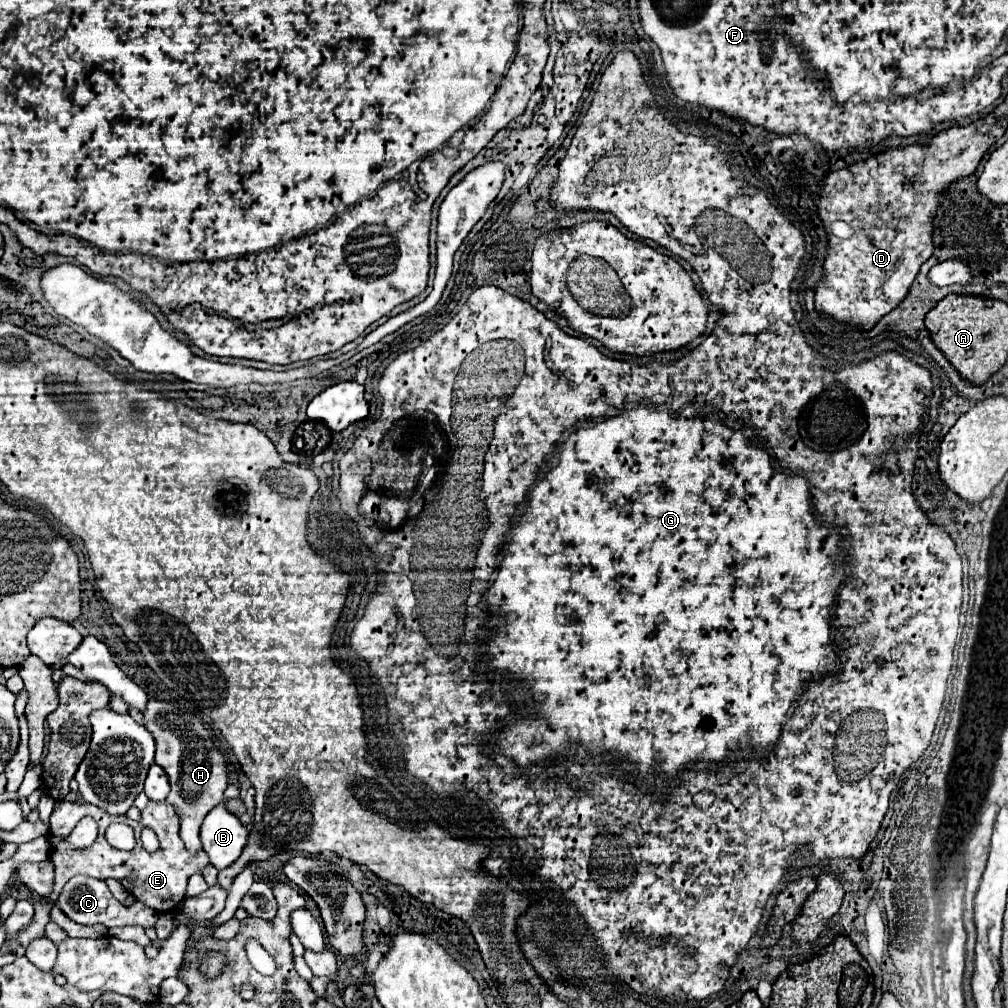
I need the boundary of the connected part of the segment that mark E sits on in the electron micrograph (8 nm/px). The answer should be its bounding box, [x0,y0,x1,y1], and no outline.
[49,800,209,912]

